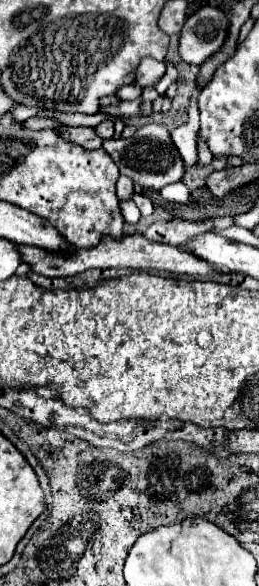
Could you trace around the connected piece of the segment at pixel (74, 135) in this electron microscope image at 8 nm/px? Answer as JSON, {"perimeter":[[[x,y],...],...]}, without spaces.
{"perimeter":[[[58,127],[56,133],[60,137],[64,137],[64,141],[72,141],[84,149],[100,149],[102,147],[102,141],[92,127]]]}

